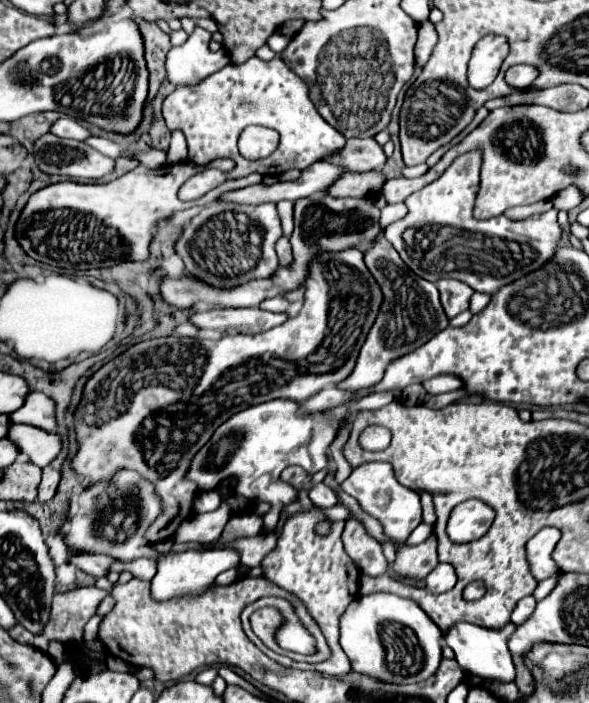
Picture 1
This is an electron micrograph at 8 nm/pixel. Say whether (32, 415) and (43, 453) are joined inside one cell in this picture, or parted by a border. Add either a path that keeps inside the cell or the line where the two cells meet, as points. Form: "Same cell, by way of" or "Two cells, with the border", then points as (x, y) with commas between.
Two cells, with the border (12, 424), (27, 424), (33, 427), (38, 427), (39, 429), (46, 431), (47, 433), (56, 432)

